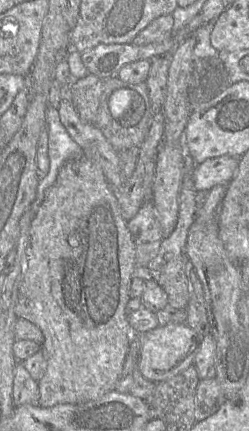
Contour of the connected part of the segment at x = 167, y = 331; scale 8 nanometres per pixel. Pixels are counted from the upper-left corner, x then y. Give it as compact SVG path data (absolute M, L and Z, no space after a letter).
M186 323L167 324L139 335L140 352L137 368L154 383L165 381L194 364L200 338Z

